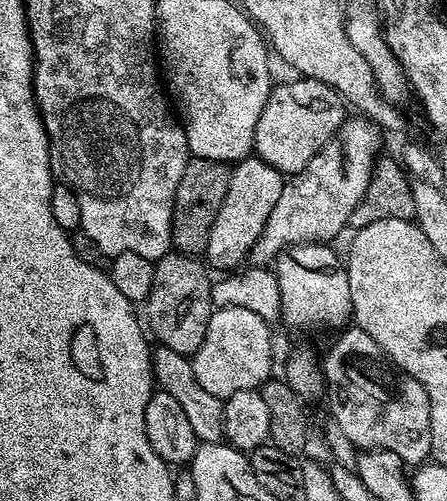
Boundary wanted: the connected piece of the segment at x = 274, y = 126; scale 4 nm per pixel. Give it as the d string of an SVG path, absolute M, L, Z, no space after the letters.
M293 77L289 83L277 82L272 88L270 97L266 101L266 109L262 109L262 117L258 117L258 129L254 129L254 148L255 158L266 161L274 169L278 169L281 175L287 177L296 175L326 146L340 131L346 118L346 103L341 98L339 92L334 88L328 87L321 80L305 77Z

